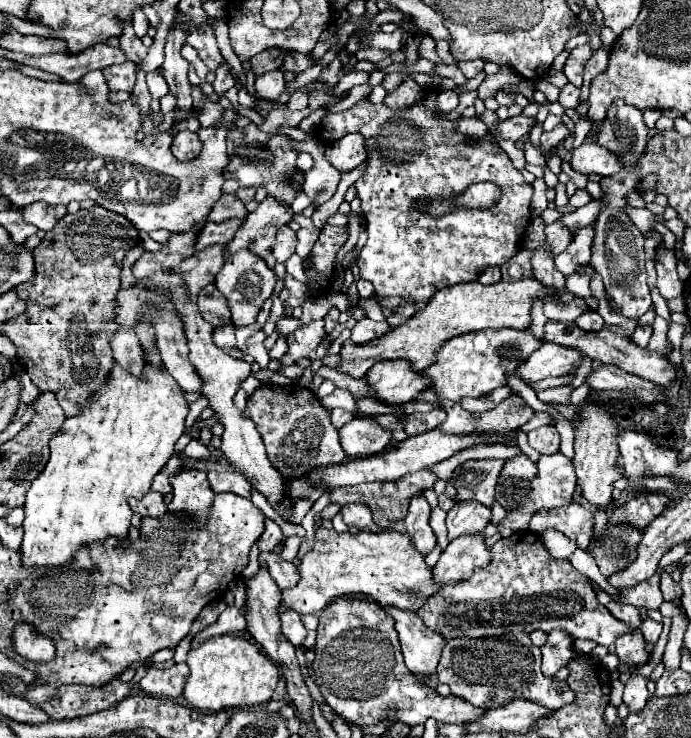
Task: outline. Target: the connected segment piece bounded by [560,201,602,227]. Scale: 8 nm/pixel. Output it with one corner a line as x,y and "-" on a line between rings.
590,201
588,205
576,209
574,213
564,213
564,217
560,221
566,223
566,227
572,227
572,225
580,225
580,227
586,227
590,221
596,219
596,215
600,213
602,205
600,201

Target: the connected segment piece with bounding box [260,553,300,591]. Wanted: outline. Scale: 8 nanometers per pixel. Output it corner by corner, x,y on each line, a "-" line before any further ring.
260,553
260,565
268,567
272,579
276,581
276,585
284,591
284,589
290,589
298,583
300,579
300,573
296,571
298,567
294,567
294,563
288,563
284,559
280,559
276,553

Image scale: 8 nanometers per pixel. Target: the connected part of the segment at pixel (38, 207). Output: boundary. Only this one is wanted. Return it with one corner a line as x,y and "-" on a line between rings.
32,203
22,207
22,215
28,223
36,225
42,231
50,231
58,219
66,215
66,205
46,205
46,203

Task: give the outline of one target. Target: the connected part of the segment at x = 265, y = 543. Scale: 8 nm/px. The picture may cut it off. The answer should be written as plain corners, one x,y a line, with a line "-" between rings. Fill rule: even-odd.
266,519
266,521
264,521
264,533
262,533
260,539
256,541
258,549
260,549
260,551
274,551
282,541
284,541
284,535
282,535
280,527
278,527
272,519

